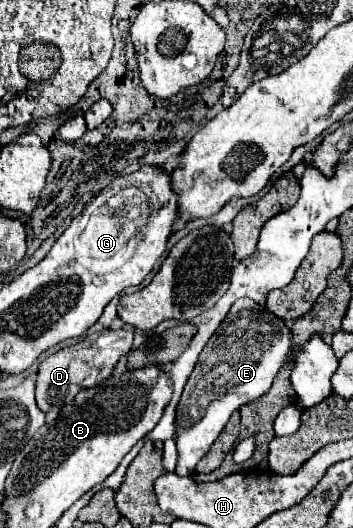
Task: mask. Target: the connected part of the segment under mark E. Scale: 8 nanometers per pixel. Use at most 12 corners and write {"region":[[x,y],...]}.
{"region":[[239,299],[177,407],[175,473],[193,475],[233,411],[291,353],[285,321]]}

